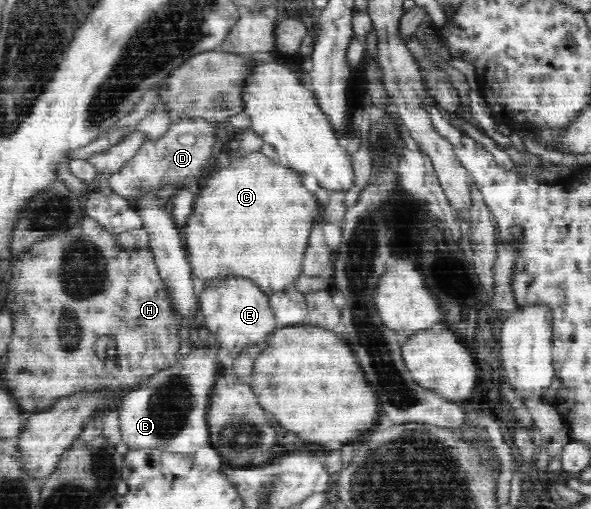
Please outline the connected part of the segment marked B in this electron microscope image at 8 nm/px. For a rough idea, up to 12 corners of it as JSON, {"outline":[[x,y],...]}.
{"outline":[[215,344],[118,400],[129,451],[193,457],[209,442]]}

